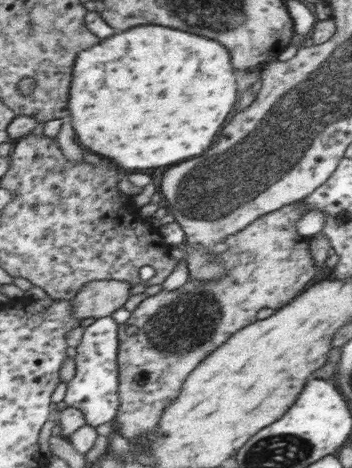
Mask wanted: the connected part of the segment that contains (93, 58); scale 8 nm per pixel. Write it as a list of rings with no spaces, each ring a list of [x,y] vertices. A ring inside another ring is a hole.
[[[136,26],[136,28],[126,30],[118,36],[112,36],[108,40],[104,40],[102,44],[94,46],[92,50],[84,50],[84,53],[81,53],[76,59],[74,72],[76,72],[76,78],[71,82],[72,114],[70,116],[72,116],[72,124],[78,134],[80,144],[90,148],[96,154],[116,160],[124,168],[132,168],[132,170],[172,166],[172,164],[180,164],[180,162],[186,162],[186,160],[192,160],[196,156],[204,154],[206,150],[210,150],[214,140],[218,140],[220,130],[224,128],[224,122],[228,120],[232,106],[236,102],[236,80],[234,80],[228,48],[222,46],[220,42],[210,40],[210,38],[202,38],[202,36],[196,36],[196,34],[190,34],[184,30],[174,30],[168,26]]]

